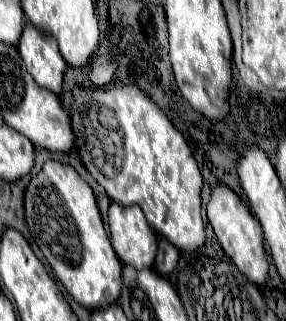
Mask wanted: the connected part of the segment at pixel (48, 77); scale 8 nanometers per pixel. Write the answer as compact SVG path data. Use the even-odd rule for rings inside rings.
M26 25L18 43L18 53L32 75L32 79L46 87L48 91L54 91L60 95L62 91L62 79L66 71L66 63L58 51L56 41L50 35L40 33L34 25Z

